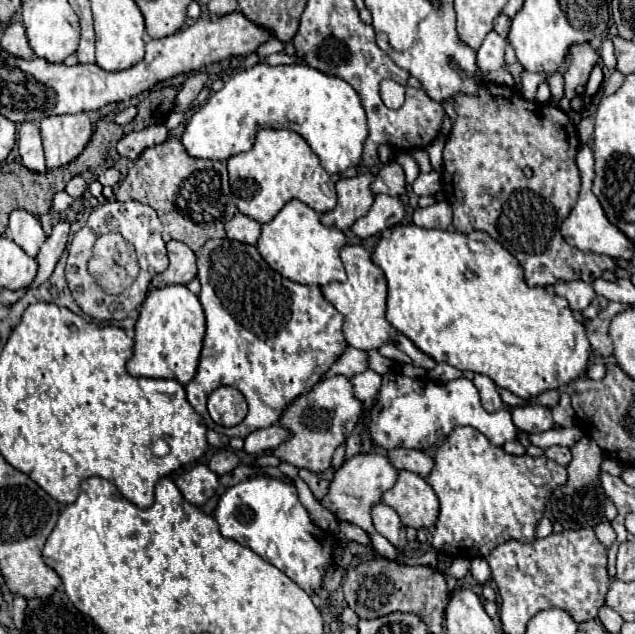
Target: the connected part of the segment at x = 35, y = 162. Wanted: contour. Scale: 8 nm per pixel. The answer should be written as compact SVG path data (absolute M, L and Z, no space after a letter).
M23 122L19 128L19 154L21 162L33 170L33 172L45 172L45 154L43 154L43 140L39 124L35 122Z

